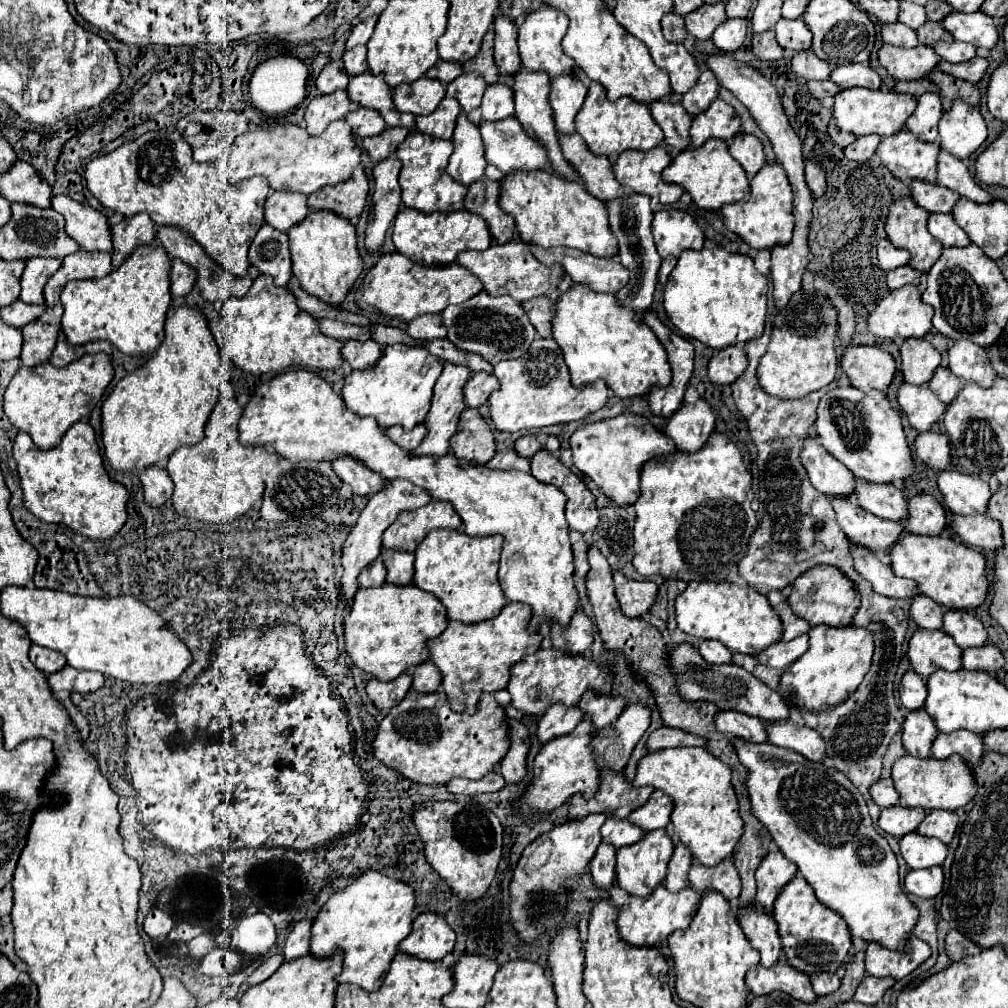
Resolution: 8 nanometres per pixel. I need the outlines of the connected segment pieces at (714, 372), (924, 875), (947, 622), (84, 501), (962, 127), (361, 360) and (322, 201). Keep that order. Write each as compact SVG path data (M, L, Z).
M728 346L720 350L708 364L708 378L714 384L734 384L748 366L744 350L738 346Z
M940 866L928 870L912 870L904 880L908 894L920 898L936 898L942 890L942 884L944 884L944 872Z
M948 610L944 614L944 630L962 650L988 644L988 634L982 622L966 610Z
M76 422L62 442L50 450L36 448L30 434L18 432L14 460L18 464L24 504L42 522L66 524L90 538L110 538L124 526L128 518L128 490L108 476L94 428L88 422Z
M956 100L940 120L940 146L958 160L970 158L988 138L978 108Z
M346 340L342 346L342 358L350 364L352 370L366 370L372 368L382 354L382 346L374 340L368 342L356 342Z
M358 166L350 180L338 184L338 186L326 186L318 192L308 196L308 206L312 210L328 210L348 220L358 220L366 206L368 198L368 178L364 174L364 168Z

